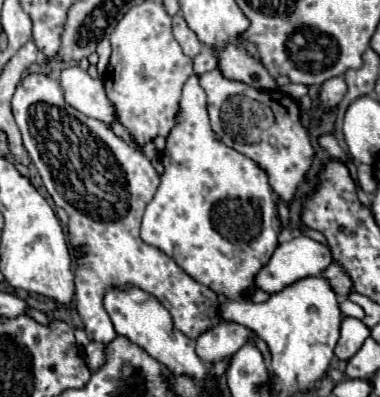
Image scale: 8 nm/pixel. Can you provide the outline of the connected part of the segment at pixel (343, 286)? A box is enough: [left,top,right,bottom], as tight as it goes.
[322,260,354,302]

